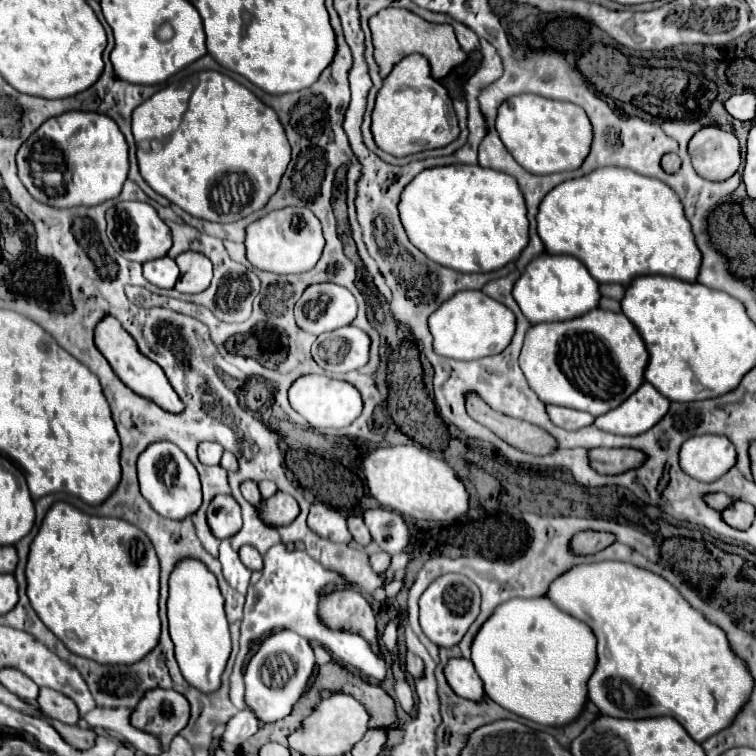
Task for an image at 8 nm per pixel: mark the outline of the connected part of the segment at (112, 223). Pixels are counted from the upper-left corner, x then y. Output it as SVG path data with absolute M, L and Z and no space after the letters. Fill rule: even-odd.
M126 201L126 203L116 203L106 211L106 221L108 221L108 239L112 247L124 255L130 261L146 263L158 257L164 257L168 249L172 247L172 233L164 225L164 221L158 217L154 207L148 203L140 201Z

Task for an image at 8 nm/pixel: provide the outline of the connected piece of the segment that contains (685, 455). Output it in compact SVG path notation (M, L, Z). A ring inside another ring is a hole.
M696 435L680 449L680 467L694 479L710 483L736 465L736 451L730 439L720 435Z

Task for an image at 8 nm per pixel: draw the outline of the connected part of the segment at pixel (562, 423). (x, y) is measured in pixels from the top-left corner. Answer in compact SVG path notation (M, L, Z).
M548 405L546 411L548 411L554 425L568 429L568 431L582 429L582 427L594 423L594 417L590 413L584 413L584 411L576 411L576 409L568 409L568 407L556 407L556 405Z

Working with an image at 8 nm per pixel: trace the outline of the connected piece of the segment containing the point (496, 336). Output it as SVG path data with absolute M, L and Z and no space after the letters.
M460 291L444 301L428 319L430 333L434 333L434 351L448 359L472 361L496 355L508 347L514 335L514 313L482 291Z

